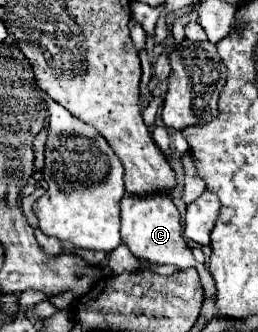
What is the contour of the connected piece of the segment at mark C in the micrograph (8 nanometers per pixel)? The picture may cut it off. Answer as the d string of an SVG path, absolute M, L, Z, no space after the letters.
M161 191L147 193L147 195L125 193L125 197L121 199L121 239L131 249L131 253L141 261L149 261L155 265L171 263L179 269L194 267L199 273L205 295L215 297L213 277L204 264L195 261L191 249L187 247L187 243L183 239L183 231L181 231L179 211L173 205L169 193L161 193Z

